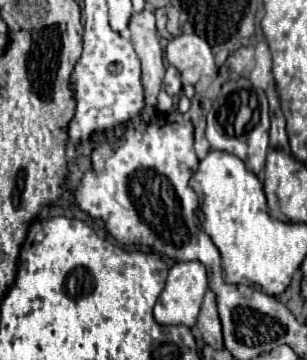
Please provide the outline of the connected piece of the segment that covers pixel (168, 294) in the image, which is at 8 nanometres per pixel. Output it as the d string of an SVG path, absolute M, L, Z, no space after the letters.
M201 262L175 264L169 270L165 290L161 292L161 296L159 296L157 304L155 304L155 310L153 310L155 320L159 324L163 324L163 326L183 324L187 328L193 328L197 324L197 318L199 318L199 310L201 310L205 290L207 290L207 272L205 272L205 266Z

